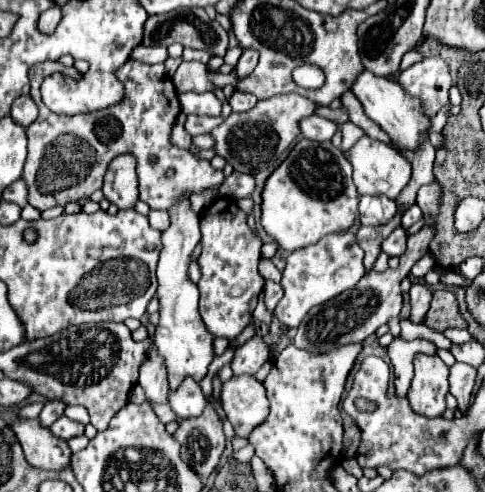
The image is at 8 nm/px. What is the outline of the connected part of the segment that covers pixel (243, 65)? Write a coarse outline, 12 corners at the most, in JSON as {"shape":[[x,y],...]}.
{"shape":[[244,49],[236,71],[246,77],[258,65],[258,51]]}

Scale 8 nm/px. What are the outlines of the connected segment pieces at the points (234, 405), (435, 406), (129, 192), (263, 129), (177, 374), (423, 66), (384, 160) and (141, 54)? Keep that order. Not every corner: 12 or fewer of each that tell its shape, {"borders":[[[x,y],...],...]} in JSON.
{"borders":[[[252,375],[224,381],[220,401],[238,437],[268,417]],[[414,357],[408,401],[426,417],[444,415],[448,367]],[[136,159],[110,161],[102,193],[118,209],[138,203]],[[258,101],[212,131],[216,153],[262,185],[320,105]],[[188,195],[168,209],[154,343],[174,391],[202,381],[214,337],[188,281],[200,241]],[[426,57],[400,73],[410,95],[430,115],[448,103],[452,75],[440,57]],[[360,137],[344,155],[360,195],[396,199],[410,161]],[[136,47],[132,59],[142,63],[164,63],[166,47]]]}

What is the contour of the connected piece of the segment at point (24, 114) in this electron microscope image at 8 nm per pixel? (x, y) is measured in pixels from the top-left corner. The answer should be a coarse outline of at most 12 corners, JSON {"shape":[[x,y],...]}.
{"shape":[[30,95],[14,101],[10,117],[28,127],[38,117]]}

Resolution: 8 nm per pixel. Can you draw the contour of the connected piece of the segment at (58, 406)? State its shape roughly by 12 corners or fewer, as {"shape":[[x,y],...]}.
{"shape":[[48,401],[38,421],[48,429],[62,417],[66,405]]}

